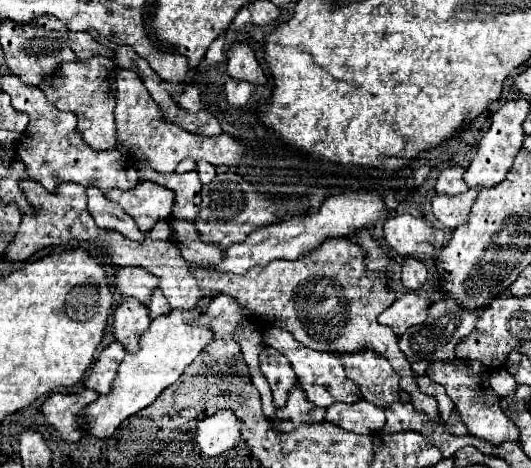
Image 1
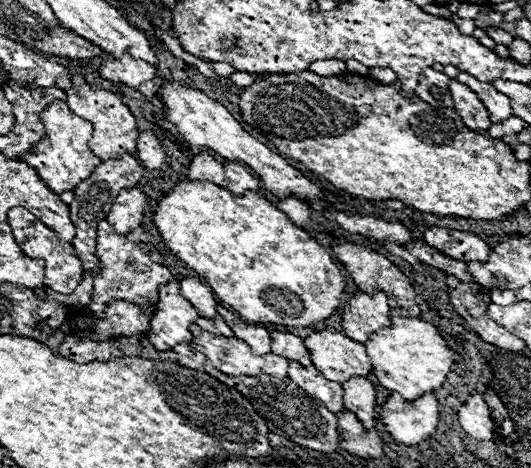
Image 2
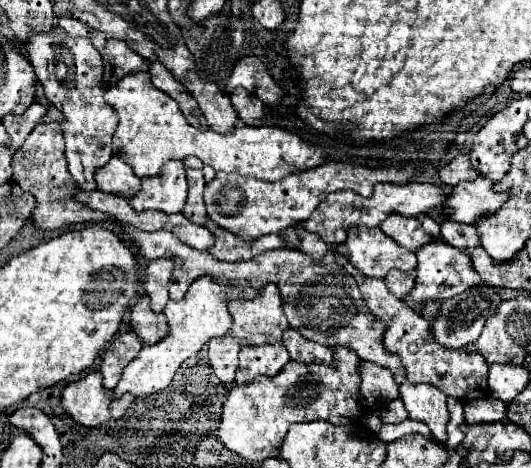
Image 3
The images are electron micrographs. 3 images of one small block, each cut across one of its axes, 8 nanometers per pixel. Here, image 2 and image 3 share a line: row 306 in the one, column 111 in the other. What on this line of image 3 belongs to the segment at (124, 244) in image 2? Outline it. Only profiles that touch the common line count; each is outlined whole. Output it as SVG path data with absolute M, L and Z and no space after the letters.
M134 72L120 78L106 90L106 100L120 118L112 140L114 156L120 156L128 166L132 166L138 178L158 176L168 160L182 160L190 154L198 156L216 172L236 172L262 180L280 180L292 172L310 170L324 162L324 154L318 146L306 144L296 134L276 126L238 124L230 134L190 126L176 100L154 88L146 72Z

